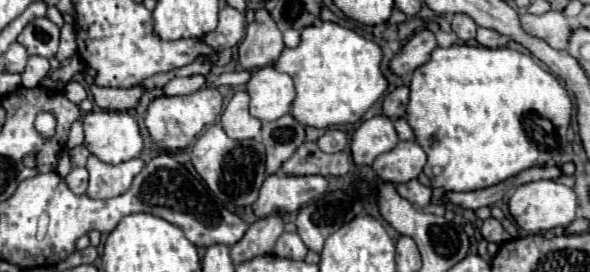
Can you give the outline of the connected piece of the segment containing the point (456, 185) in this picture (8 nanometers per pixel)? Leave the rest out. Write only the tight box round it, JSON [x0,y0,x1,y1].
[406,44,572,192]

